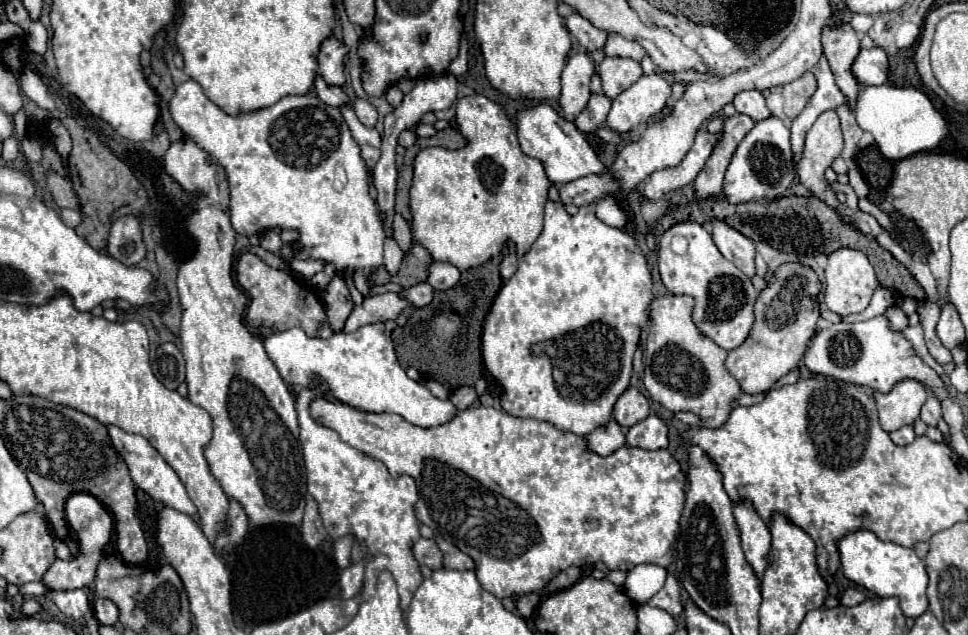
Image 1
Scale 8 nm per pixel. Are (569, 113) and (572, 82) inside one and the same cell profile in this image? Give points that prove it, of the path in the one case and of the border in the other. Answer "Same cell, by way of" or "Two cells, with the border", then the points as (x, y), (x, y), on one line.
Same cell, by way of (568, 105)

